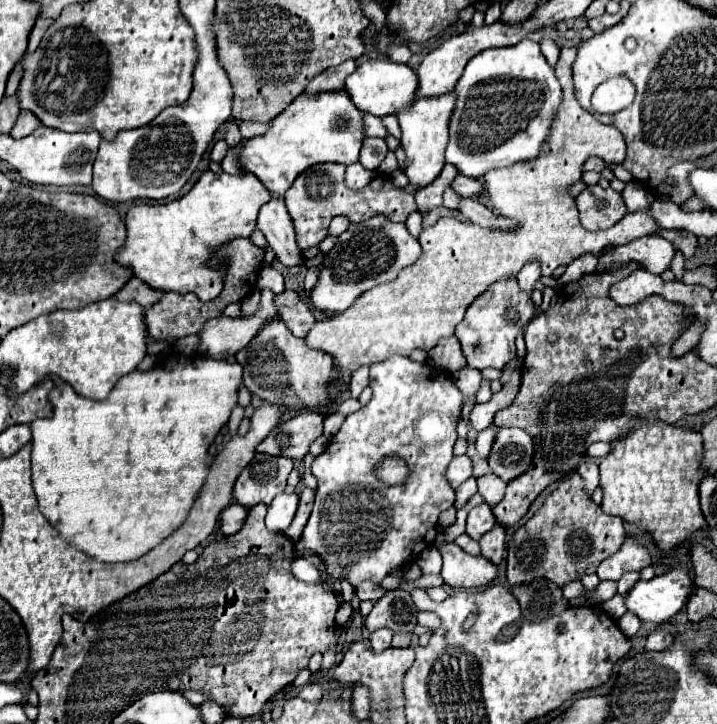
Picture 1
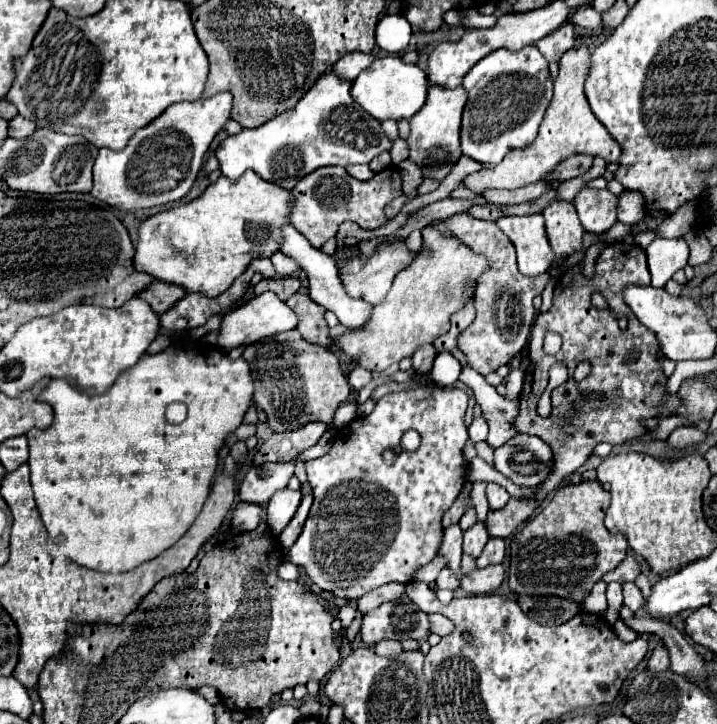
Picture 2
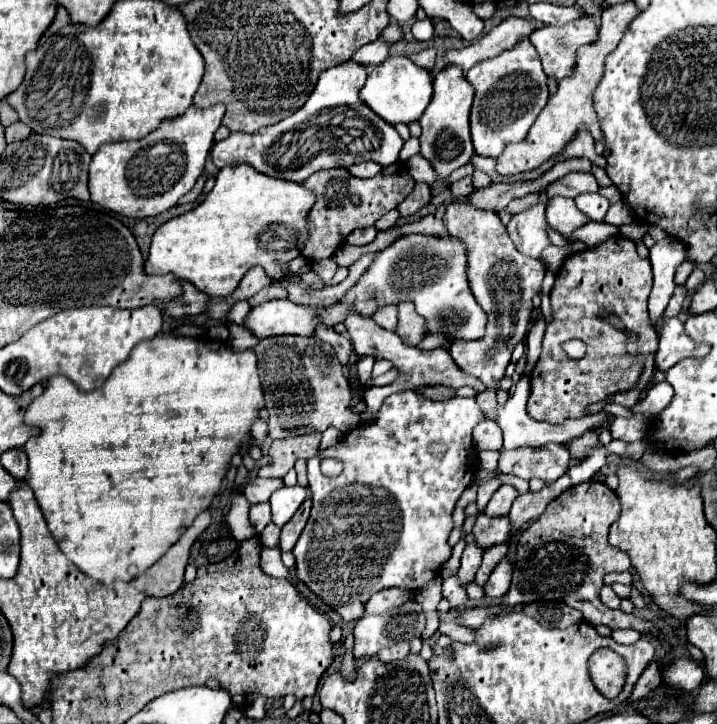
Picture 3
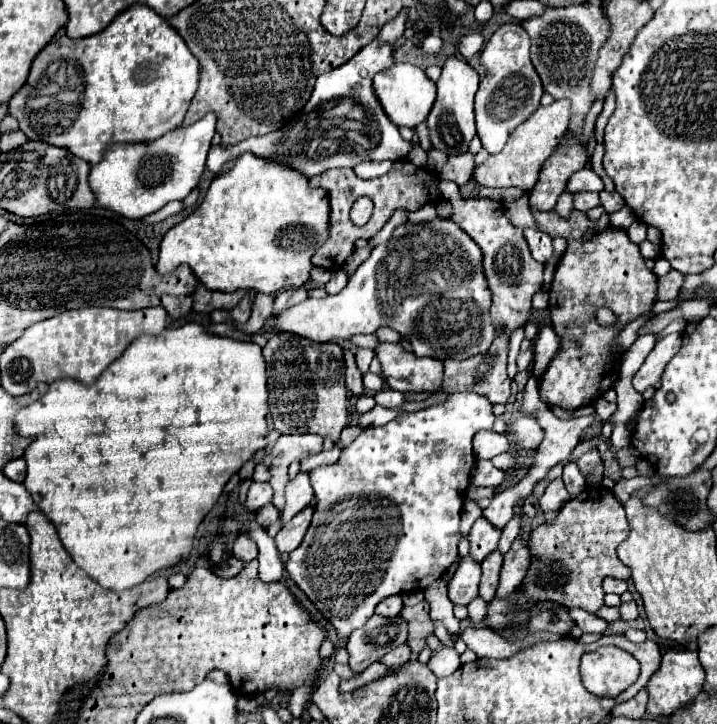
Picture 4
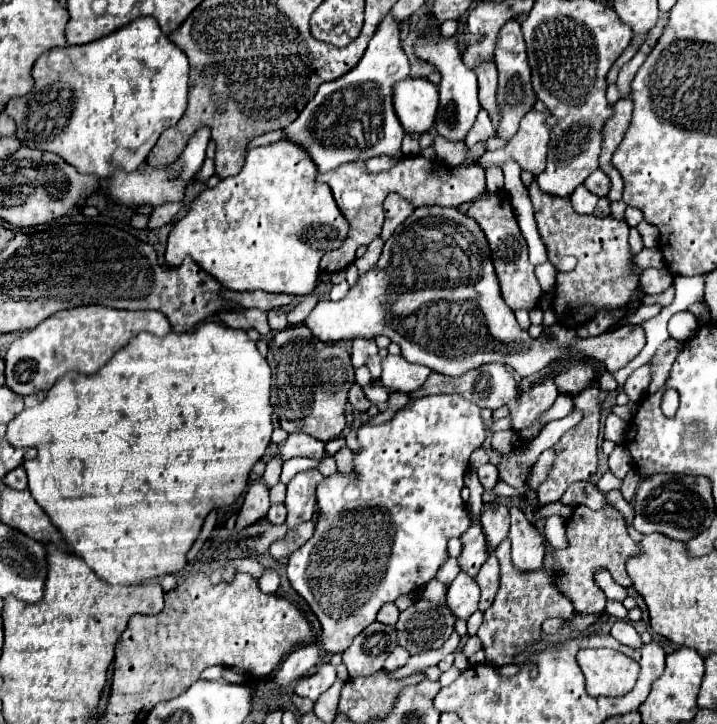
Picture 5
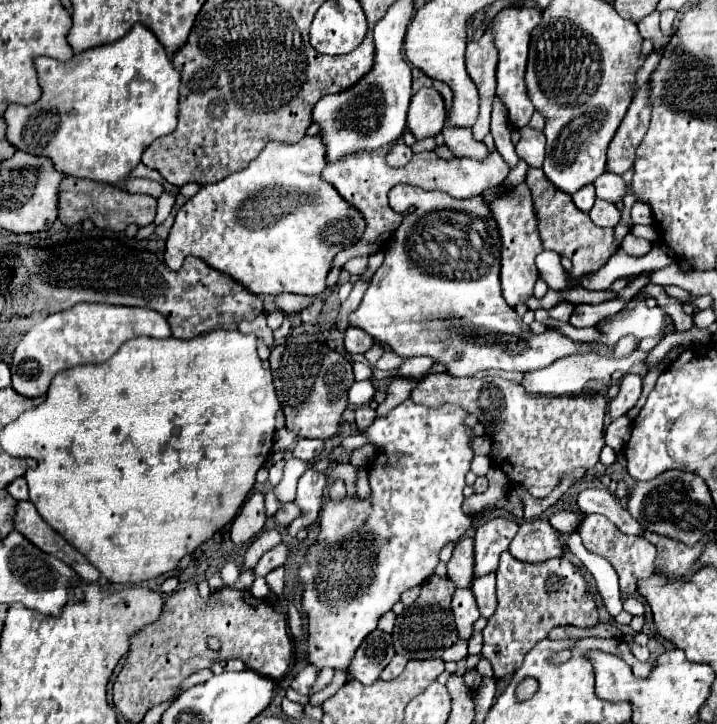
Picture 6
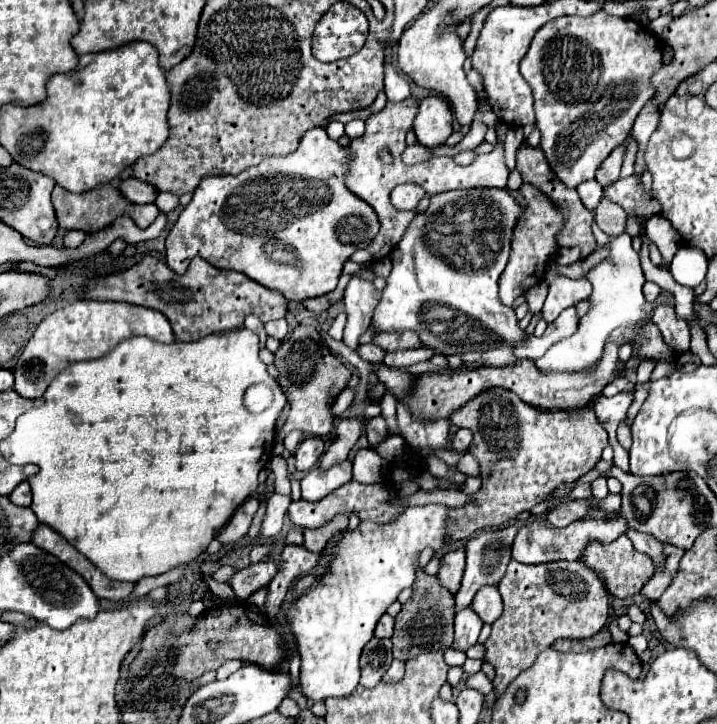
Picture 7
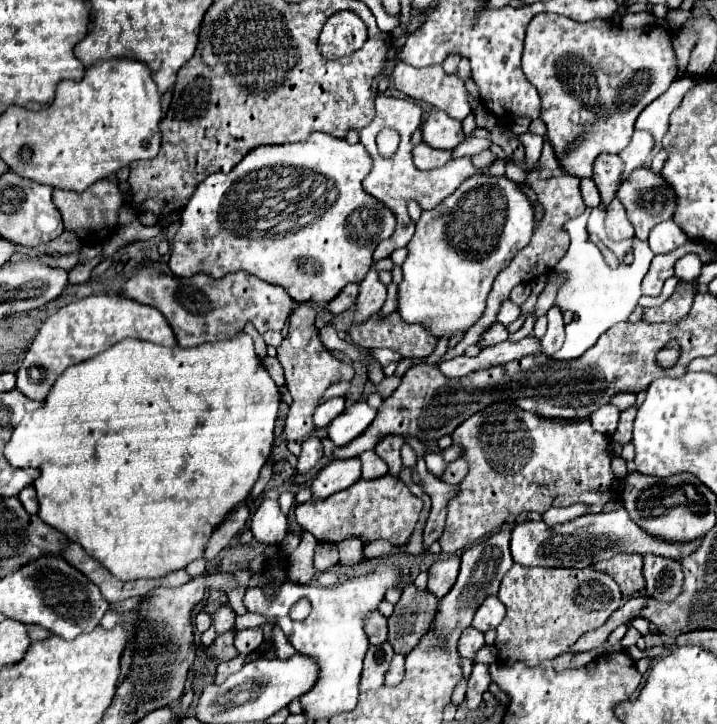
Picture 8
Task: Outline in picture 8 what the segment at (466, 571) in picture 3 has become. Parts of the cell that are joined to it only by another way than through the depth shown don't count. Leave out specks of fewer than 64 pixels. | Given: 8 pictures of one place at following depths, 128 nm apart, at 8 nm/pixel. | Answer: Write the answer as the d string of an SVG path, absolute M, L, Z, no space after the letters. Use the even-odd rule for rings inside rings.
M470 626L470 628L466 628L466 632L462 632L462 636L460 636L460 642L458 642L460 656L474 662L476 652L478 652L484 644L486 644L486 642L484 642L484 634Z

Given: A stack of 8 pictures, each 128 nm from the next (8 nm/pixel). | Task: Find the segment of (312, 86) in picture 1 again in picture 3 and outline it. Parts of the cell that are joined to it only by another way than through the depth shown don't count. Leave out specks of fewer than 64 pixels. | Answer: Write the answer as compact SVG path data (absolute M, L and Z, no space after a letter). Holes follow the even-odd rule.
M378 36L374 42L362 46L354 56L352 60L358 62L358 64L366 64L366 66L376 66L376 64L382 64L386 58L388 58L388 52L390 52L390 44Z

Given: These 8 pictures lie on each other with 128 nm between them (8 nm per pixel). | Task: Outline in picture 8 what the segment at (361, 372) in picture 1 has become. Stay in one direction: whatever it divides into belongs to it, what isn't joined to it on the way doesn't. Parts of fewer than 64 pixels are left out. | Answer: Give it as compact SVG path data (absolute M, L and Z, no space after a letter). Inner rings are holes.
M370 270L368 276L360 282L354 324L360 324L372 314L376 314L382 308L384 300L386 300L386 286L382 286L382 282L378 280L378 270Z

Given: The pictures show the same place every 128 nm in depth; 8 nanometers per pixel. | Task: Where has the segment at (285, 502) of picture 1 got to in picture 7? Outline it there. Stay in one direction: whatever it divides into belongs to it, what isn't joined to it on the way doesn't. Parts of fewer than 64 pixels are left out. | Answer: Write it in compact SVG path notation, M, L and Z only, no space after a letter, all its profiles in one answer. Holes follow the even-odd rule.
M344 460L328 470L322 470L316 466L310 472L306 472L306 476L300 482L302 498L308 502L318 502L350 480L352 480L352 462L350 460Z

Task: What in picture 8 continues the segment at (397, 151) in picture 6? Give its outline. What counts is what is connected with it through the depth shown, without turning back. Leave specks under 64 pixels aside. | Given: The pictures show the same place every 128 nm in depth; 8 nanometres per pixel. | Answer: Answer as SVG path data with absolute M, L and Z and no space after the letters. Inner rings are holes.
M424 142L414 148L414 166L418 166L420 170L432 170L432 168L438 168L438 166L450 162L450 160L452 160L450 150L436 150Z

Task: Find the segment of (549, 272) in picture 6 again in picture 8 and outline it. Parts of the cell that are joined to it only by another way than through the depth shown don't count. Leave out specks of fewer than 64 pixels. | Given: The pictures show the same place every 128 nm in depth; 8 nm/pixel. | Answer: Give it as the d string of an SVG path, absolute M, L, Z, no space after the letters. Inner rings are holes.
M550 308L546 316L548 316L548 332L542 336L540 344L544 354L552 354L560 350L560 346L564 344L564 322L558 308Z

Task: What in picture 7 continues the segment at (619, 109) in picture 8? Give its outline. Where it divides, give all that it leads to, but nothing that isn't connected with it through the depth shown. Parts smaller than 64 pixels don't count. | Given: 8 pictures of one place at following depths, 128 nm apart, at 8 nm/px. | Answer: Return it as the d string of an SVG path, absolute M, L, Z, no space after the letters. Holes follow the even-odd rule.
M604 10L596 12L594 16L582 18L582 16L560 16L556 20L546 22L532 38L532 44L526 52L526 56L520 62L520 74L524 76L524 80L532 86L534 90L534 108L536 108L536 126L542 132L542 144L540 148L544 150L550 168L554 170L554 174L570 188L576 188L578 184L586 182L586 180L594 180L594 172L598 170L598 166L602 164L602 160L618 146L622 144L632 130L632 124L638 116L638 112L642 110L642 106L654 96L654 88L650 88L650 76L654 76L654 72L658 72L658 68L662 68L662 40L658 36L654 36L654 32L648 32L648 28L644 28L642 24L630 20L630 18L618 18L618 16L608 16Z

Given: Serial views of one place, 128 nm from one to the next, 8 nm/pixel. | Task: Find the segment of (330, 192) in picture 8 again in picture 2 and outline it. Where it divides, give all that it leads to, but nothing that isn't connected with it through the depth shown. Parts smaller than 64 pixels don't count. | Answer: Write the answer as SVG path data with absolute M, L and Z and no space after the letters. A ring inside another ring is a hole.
M246 170L236 182L220 176L204 194L184 206L164 210L140 224L134 266L162 282L184 286L188 292L200 292L208 298L220 296L256 258L270 258L282 248L282 226L292 212L292 190L262 180L254 170Z

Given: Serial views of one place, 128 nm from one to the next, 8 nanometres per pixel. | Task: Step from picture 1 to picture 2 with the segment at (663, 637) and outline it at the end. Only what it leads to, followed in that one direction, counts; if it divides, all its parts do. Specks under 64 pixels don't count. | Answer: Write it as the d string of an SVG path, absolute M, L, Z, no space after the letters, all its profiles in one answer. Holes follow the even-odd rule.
M658 646L652 656L648 658L648 670L652 672L664 672L670 664L670 658L668 658L668 650L664 646Z

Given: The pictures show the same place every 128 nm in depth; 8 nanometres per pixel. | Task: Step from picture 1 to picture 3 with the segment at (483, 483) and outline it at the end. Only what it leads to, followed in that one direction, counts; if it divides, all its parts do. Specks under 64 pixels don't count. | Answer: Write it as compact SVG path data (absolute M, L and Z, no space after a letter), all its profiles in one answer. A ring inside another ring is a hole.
M504 484L488 502L488 506L484 508L484 514L492 516L492 518L500 518L500 516L508 516L510 506L514 502L514 496L518 496L518 490L510 484Z

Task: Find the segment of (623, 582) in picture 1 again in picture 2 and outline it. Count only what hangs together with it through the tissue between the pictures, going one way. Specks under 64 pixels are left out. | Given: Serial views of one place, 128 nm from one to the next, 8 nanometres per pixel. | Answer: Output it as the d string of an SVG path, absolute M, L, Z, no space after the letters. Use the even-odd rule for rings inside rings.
M628 582L622 588L624 588L624 606L628 606L632 612L636 612L638 608L642 608L644 598L642 598L640 590L636 588L636 584L634 582Z

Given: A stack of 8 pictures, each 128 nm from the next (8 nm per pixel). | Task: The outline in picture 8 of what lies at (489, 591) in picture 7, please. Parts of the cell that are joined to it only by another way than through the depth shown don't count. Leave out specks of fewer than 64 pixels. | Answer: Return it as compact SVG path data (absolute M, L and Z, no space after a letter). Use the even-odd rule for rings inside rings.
M490 596L488 600L484 600L484 604L478 608L472 626L480 632L486 632L490 628L496 628L502 620L504 620L504 604L500 602L498 596Z

